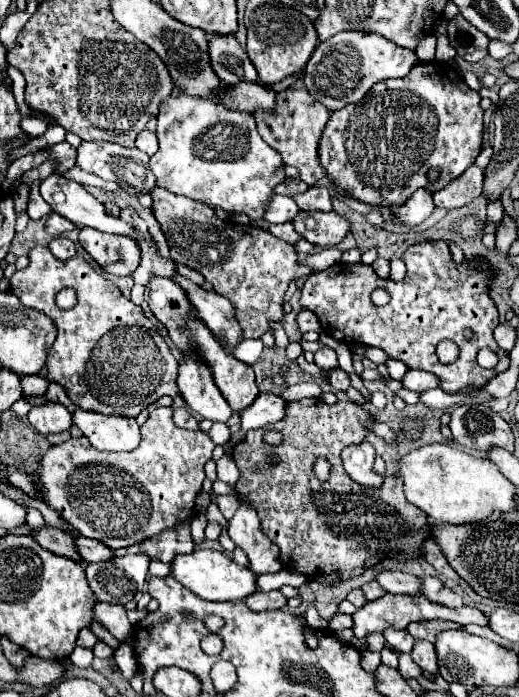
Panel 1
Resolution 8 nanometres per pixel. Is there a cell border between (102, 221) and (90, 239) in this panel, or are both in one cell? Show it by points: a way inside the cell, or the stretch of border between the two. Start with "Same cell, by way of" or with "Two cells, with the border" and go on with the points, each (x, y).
Two cells, with the border (80, 228), (90, 227), (96, 229), (97, 231), (102, 231), (103, 233), (124, 235), (125, 237), (130, 237), (131, 239), (137, 241)

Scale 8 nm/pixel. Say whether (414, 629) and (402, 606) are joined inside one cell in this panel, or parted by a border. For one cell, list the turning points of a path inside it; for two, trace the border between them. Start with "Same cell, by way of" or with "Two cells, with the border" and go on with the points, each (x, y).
Two cells, with the border (406, 629), (411, 623), (417, 621), (437, 619), (454, 621), (455, 623), (459, 623), (459, 625), (464, 626)

